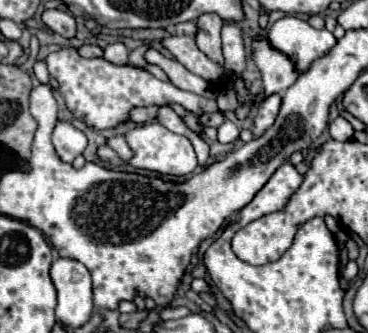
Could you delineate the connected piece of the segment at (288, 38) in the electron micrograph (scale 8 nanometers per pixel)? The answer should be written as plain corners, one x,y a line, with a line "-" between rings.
284,16
274,22
268,30
268,40
296,64
298,72
304,72
312,60
324,56
336,44
332,32
326,28
316,30
296,16

